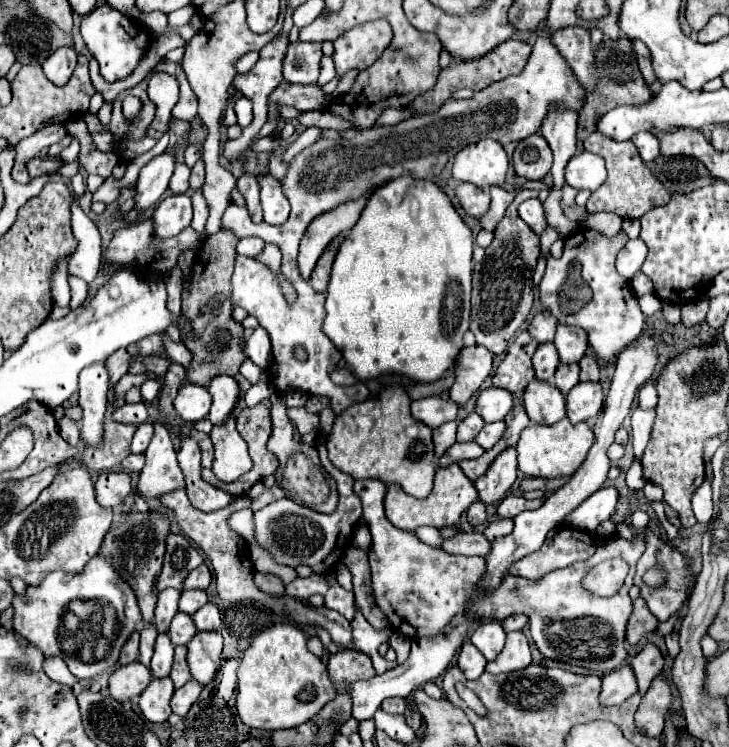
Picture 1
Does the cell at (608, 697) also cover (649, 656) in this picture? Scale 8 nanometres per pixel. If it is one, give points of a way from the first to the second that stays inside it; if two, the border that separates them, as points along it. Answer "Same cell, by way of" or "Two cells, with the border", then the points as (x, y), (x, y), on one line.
Two cells, with the border (629, 665), (630, 669), (633, 671), (633, 674), (635, 674), (638, 686), (638, 693)

